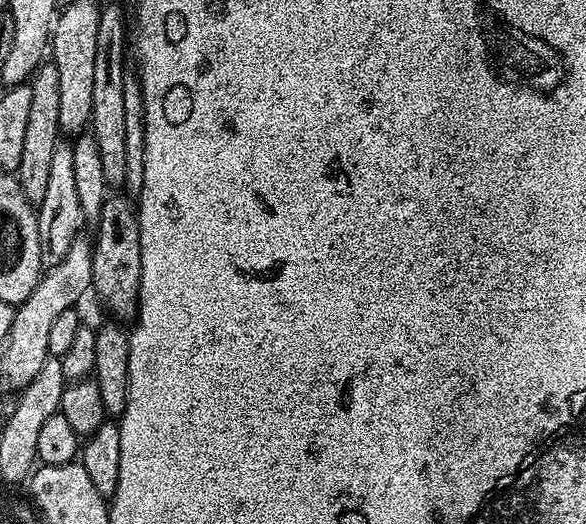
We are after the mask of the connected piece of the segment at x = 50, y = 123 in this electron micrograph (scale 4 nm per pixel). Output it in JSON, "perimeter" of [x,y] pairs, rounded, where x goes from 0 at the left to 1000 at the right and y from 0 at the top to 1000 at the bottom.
{"perimeter":[[[73,116],[60,134],[49,162],[55,168],[55,208],[48,221],[48,246],[41,252],[41,298],[34,298],[27,338],[44,380],[53,389],[65,389],[75,382],[89,290],[102,269],[102,137],[92,128],[90,116]]]}

